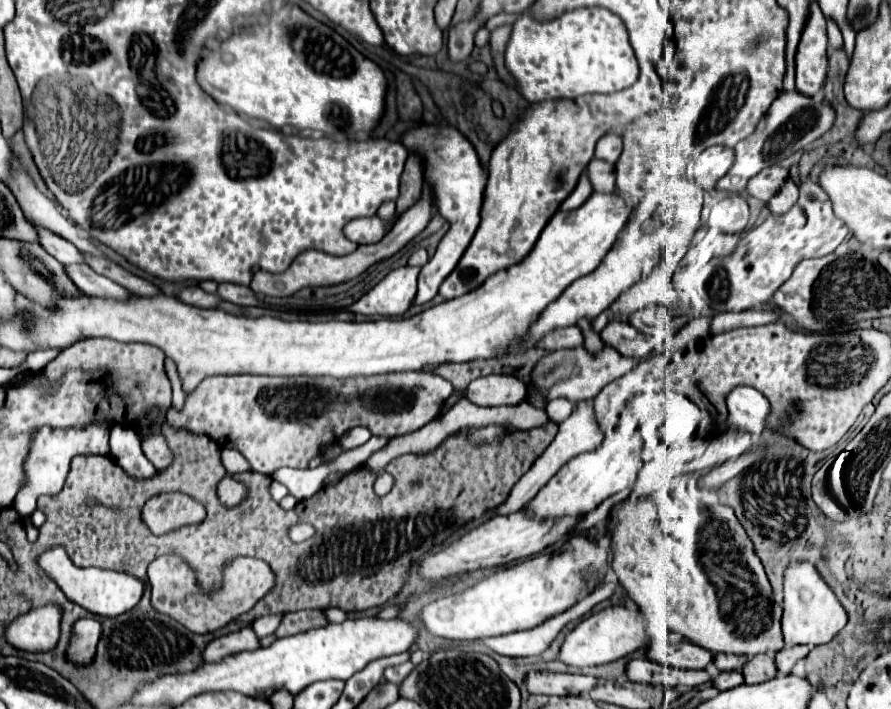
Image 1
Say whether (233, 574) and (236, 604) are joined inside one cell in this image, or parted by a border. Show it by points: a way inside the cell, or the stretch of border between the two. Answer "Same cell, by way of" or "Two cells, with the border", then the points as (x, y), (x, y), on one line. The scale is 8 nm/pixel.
Same cell, by way of (234, 589)

